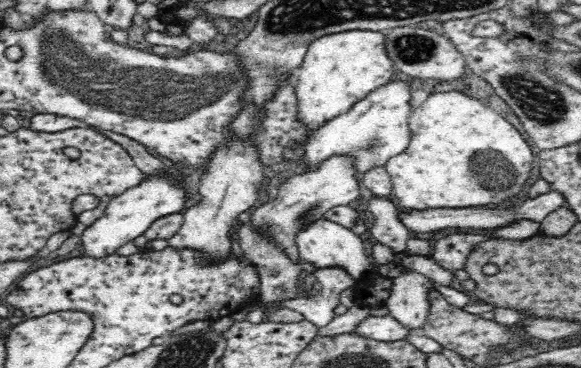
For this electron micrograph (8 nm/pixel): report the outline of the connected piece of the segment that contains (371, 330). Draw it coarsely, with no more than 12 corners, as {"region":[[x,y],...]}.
{"region":[[390,314],[368,317],[356,333],[385,342],[416,334]]}

